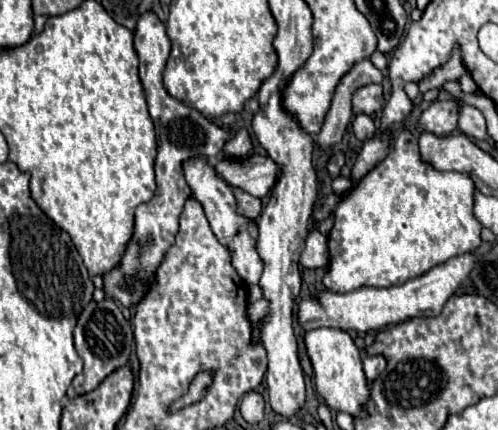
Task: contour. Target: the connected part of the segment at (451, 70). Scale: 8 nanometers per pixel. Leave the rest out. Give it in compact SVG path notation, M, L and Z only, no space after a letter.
M455 44L453 50L451 50L449 60L447 60L443 66L435 68L429 76L425 76L425 78L418 83L420 93L412 100L413 109L421 103L425 92L429 92L429 90L433 90L433 88L441 88L443 82L447 82L447 80L459 80L463 72L465 72L463 52L461 52L461 46Z

